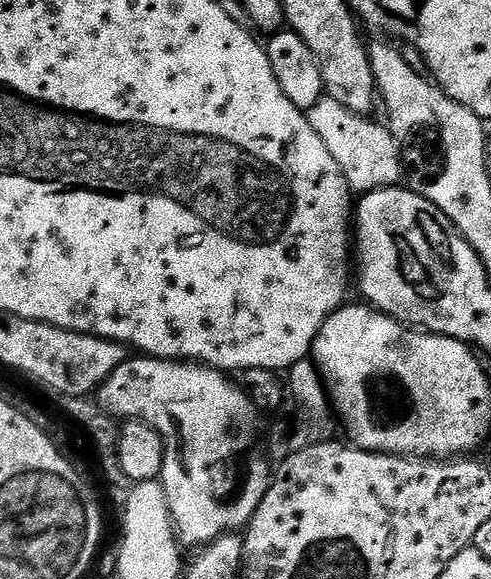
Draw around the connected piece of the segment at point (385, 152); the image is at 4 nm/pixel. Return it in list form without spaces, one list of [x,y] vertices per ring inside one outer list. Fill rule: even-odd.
[[[326,97],[317,101],[317,105],[306,112],[306,116],[309,125],[313,125],[313,133],[317,133],[321,141],[325,141],[325,149],[329,149],[333,161],[341,165],[341,173],[345,173],[345,181],[352,192],[366,193],[382,187],[394,187],[404,178],[399,143],[391,134],[390,126],[382,122],[374,123],[371,117],[353,113],[345,109],[345,105]]]

